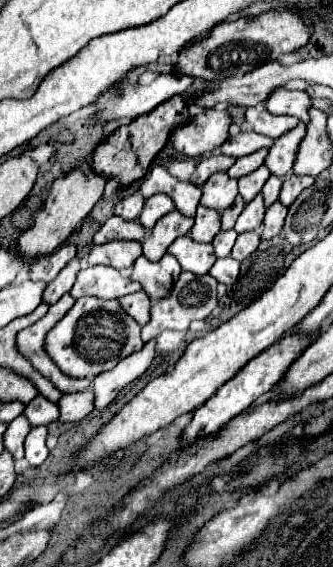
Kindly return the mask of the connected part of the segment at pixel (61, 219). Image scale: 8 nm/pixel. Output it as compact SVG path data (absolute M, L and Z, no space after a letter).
M80 160L70 172L66 172L66 176L56 178L52 182L52 190L50 190L48 202L46 202L44 210L36 216L34 226L30 230L26 230L18 238L18 248L26 256L24 262L28 264L36 256L50 254L50 250L56 250L62 242L66 242L66 238L76 230L76 226L88 216L92 206L102 198L106 182L108 182L106 176L96 174L92 170L90 160Z

